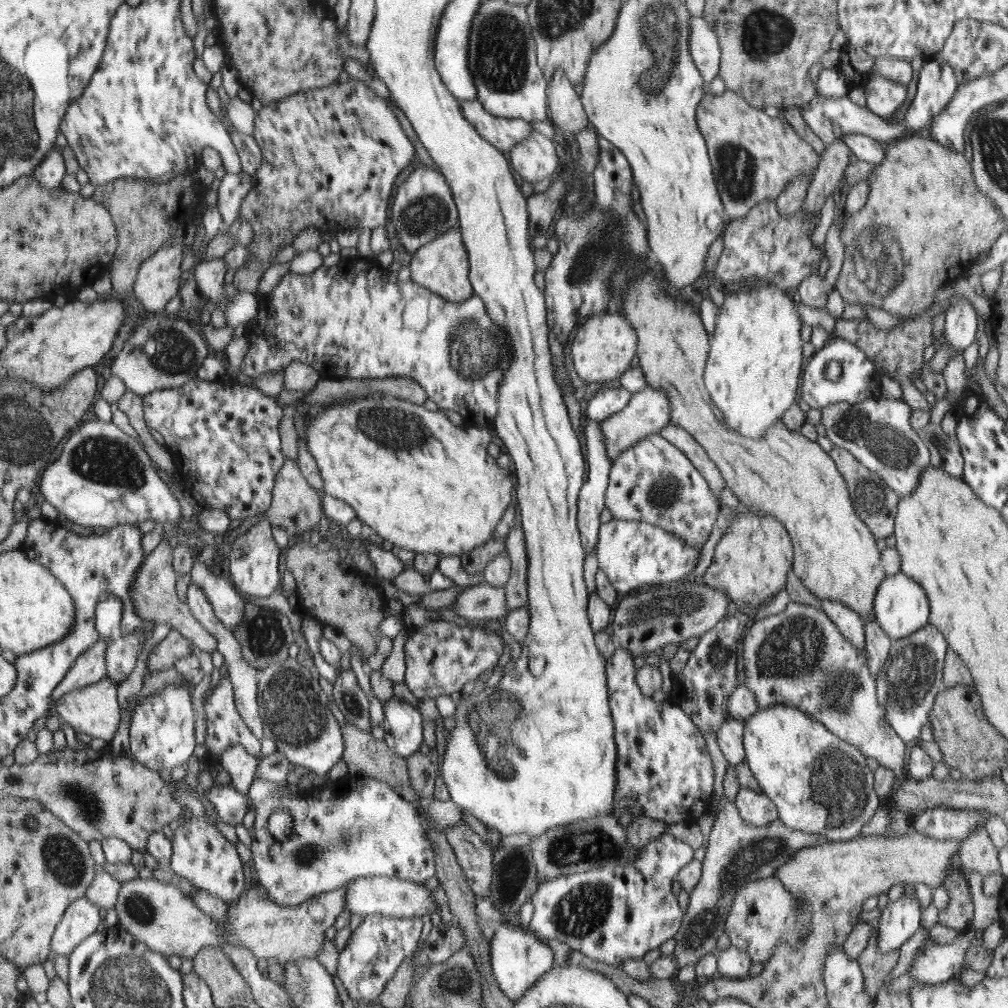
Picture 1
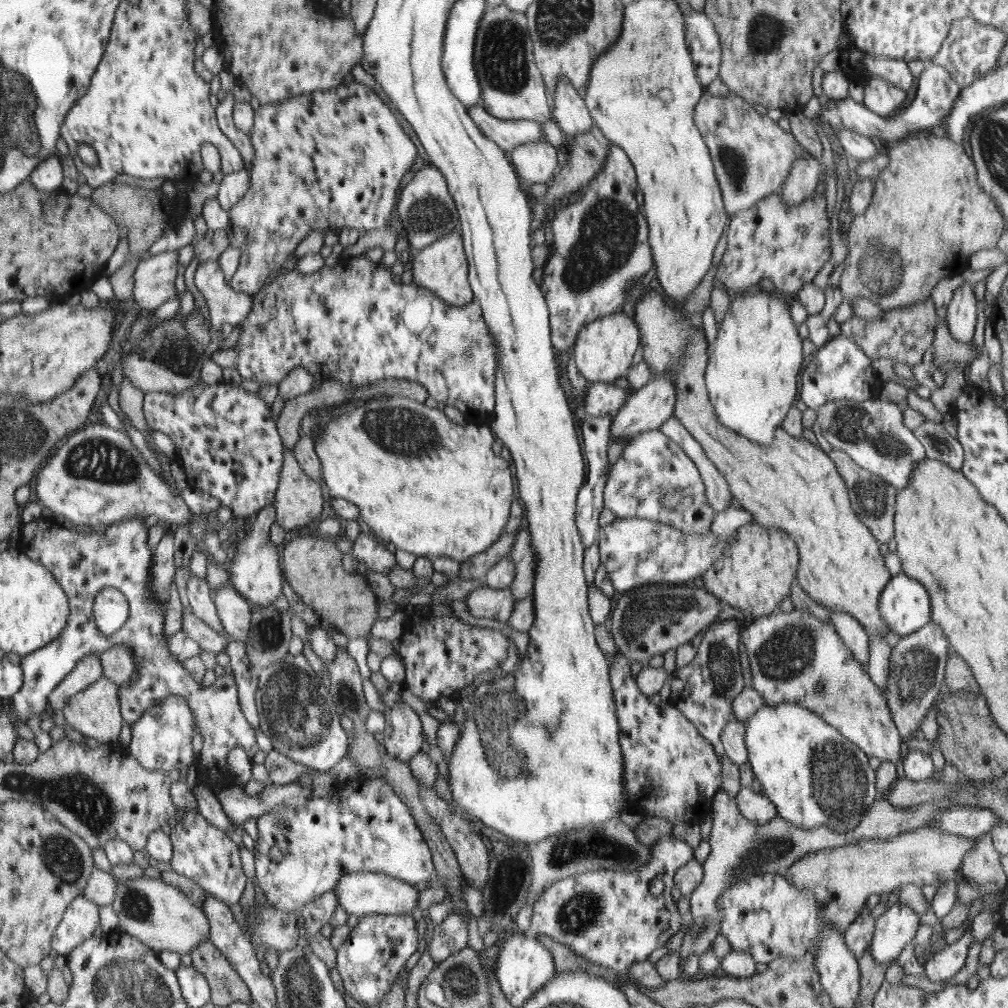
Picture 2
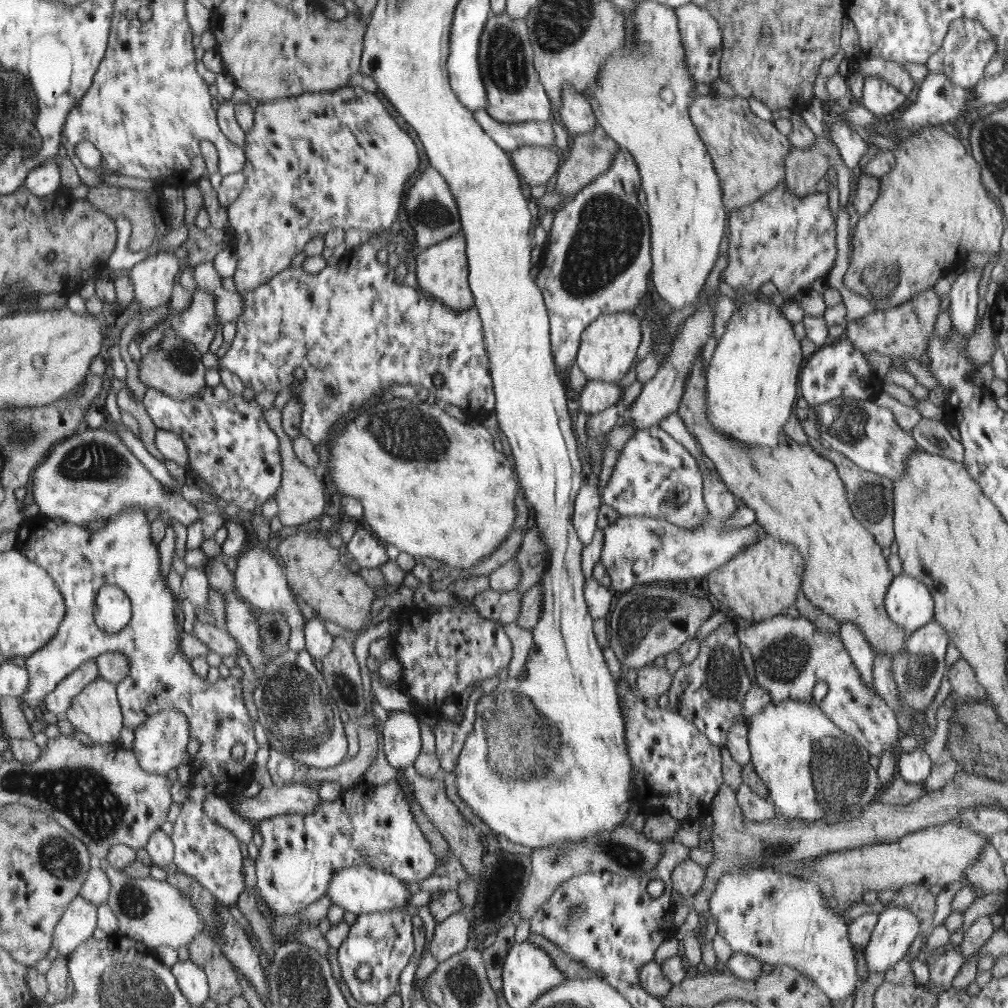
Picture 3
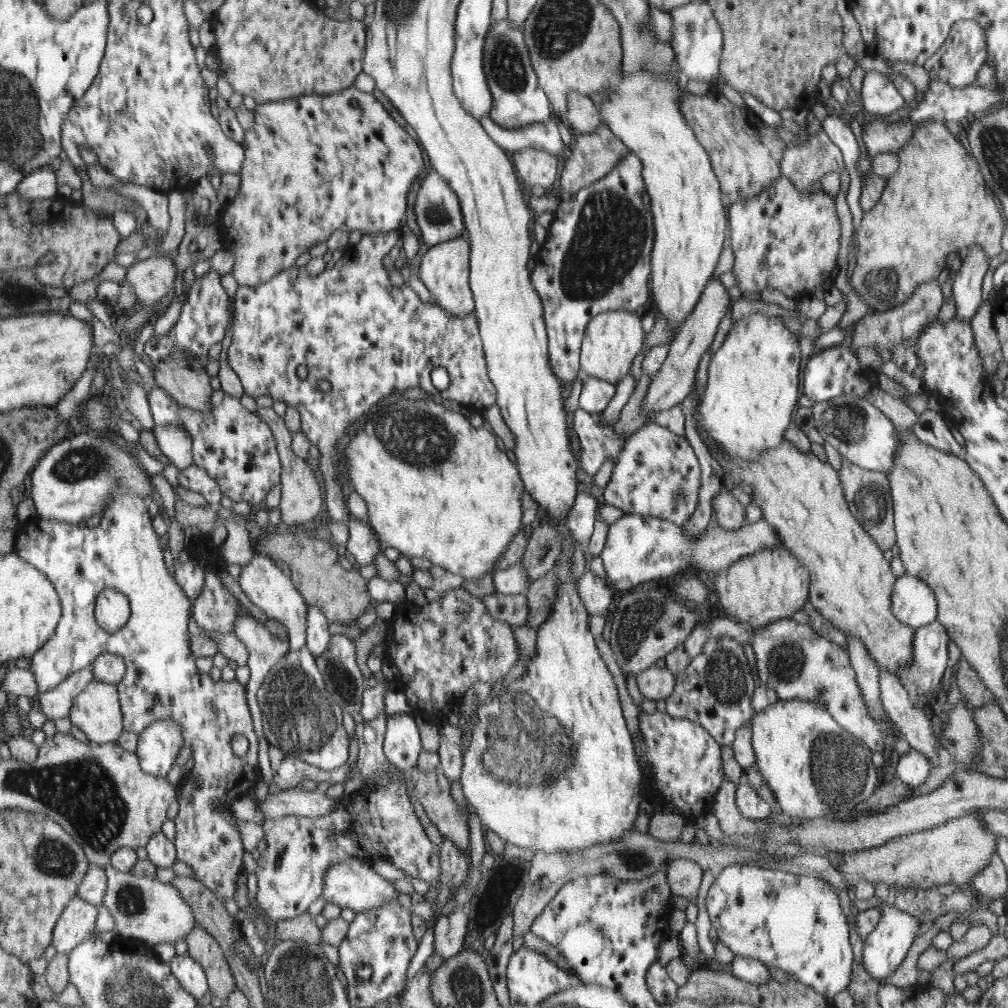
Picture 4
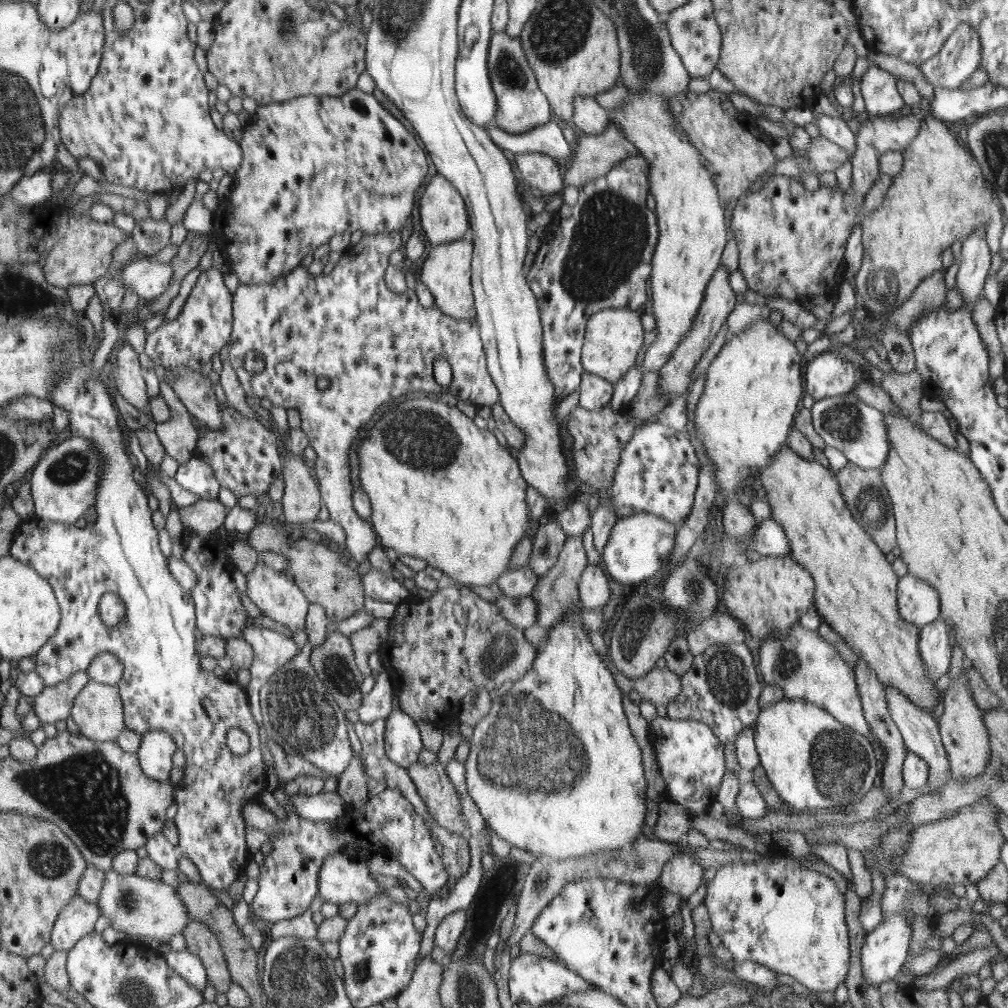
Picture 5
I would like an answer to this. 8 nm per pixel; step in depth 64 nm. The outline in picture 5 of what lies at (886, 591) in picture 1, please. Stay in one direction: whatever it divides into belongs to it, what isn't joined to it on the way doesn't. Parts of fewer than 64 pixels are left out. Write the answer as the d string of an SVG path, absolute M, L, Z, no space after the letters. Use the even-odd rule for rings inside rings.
M907 572L898 579L896 595L897 612L909 623L921 628L939 620L939 597L926 581Z

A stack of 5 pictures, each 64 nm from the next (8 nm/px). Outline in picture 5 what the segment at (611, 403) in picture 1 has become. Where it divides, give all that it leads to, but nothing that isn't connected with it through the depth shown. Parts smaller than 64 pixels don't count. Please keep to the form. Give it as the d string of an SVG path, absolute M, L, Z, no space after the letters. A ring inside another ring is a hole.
M588 373L580 384L579 406L589 411L606 407L614 398L614 385L603 377Z

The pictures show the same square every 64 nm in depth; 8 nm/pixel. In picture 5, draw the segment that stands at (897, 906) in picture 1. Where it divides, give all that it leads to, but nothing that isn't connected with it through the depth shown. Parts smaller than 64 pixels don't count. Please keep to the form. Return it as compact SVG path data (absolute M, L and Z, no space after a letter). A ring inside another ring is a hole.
M888 915L872 932L865 932L861 949L861 968L863 968L865 980L877 987L883 982L892 981L910 958L911 939L912 927L908 923L908 916L904 915Z

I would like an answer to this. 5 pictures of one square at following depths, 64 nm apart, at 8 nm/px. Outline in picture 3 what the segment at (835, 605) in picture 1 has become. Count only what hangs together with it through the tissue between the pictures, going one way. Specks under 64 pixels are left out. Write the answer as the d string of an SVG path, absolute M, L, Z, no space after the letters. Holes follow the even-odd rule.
M846 621L846 623L839 623L840 626L840 638L843 645L848 650L848 654L852 657L856 669L860 673L860 679L868 685L868 687L874 686L874 676L872 676L872 667L874 667L874 655L872 645L868 643L868 639L862 635L860 627L856 627L856 624L852 621Z

